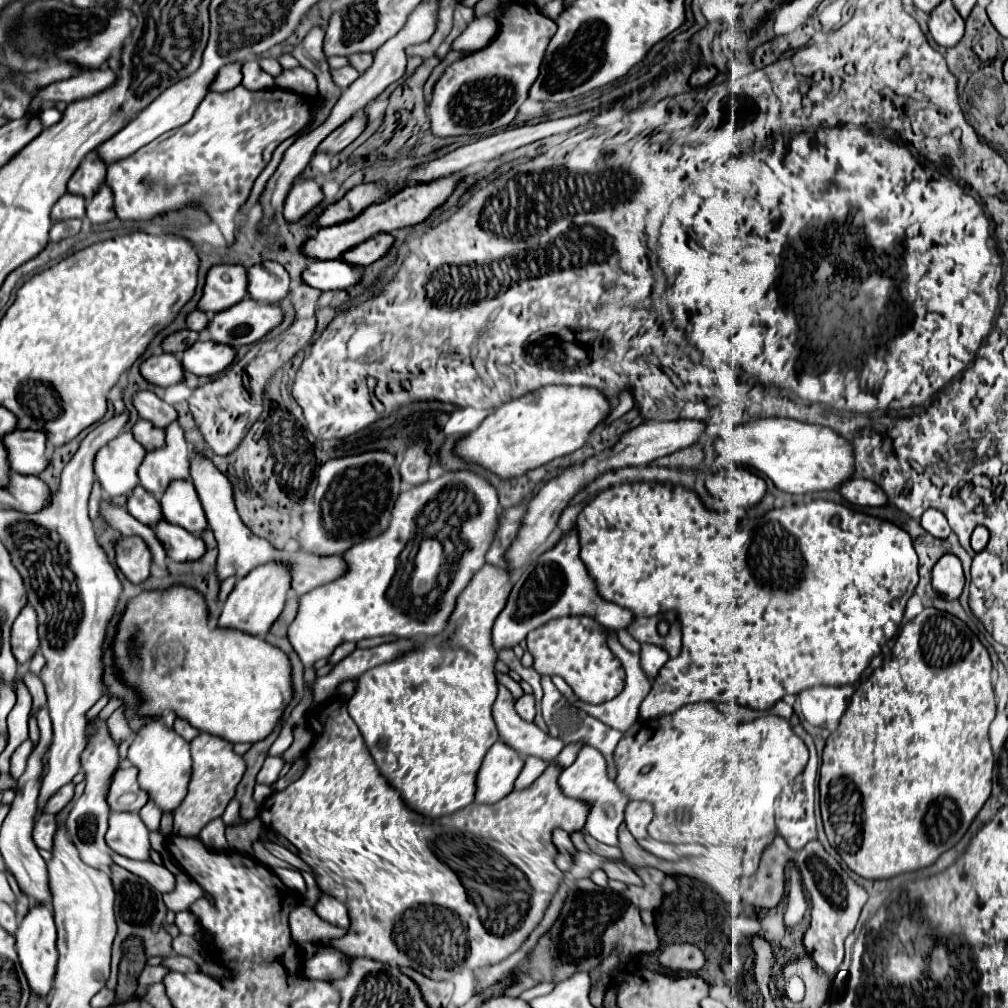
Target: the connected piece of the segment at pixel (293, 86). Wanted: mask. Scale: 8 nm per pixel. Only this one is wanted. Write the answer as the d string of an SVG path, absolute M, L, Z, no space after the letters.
M296 66L292 70L282 70L282 74L278 74L274 78L276 88L282 90L290 90L302 96L316 96L318 94L318 86L316 86L316 78L310 70Z

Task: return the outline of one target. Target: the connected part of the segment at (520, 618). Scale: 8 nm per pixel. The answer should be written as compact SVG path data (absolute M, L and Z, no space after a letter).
M576 526L560 538L560 542L538 554L522 572L518 582L512 586L512 592L508 596L508 606L498 614L492 630L492 644L496 650L512 648L514 644L520 644L530 630L536 630L538 626L546 624L548 620L562 618L568 614L588 614L594 616L602 626L614 628L614 630L626 630L628 624L632 624L634 614L626 608L620 608L616 604L608 604L596 594L594 580L588 576L586 566L582 564L580 556L580 544L578 544L578 530Z

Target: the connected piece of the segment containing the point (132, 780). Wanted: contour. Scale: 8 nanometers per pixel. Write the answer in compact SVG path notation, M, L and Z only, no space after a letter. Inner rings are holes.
M128 766L128 768L118 768L112 776L112 782L110 782L110 788L108 788L108 794L106 794L106 800L110 804L112 810L116 812L138 812L146 802L148 802L148 794L138 786L136 782L136 776L138 776L138 770L134 766ZM124 792L134 792L136 794L136 802L130 804L130 806L122 806L118 804L118 796L122 796Z

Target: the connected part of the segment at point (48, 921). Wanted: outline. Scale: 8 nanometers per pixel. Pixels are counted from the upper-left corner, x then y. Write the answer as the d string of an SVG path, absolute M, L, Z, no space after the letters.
M34 904L22 924L18 926L16 932L16 952L20 958L20 966L24 970L24 976L28 980L30 990L36 996L48 996L52 992L52 982L54 982L54 972L56 972L56 962L58 962L58 952L56 952L56 926L52 912L42 906Z

